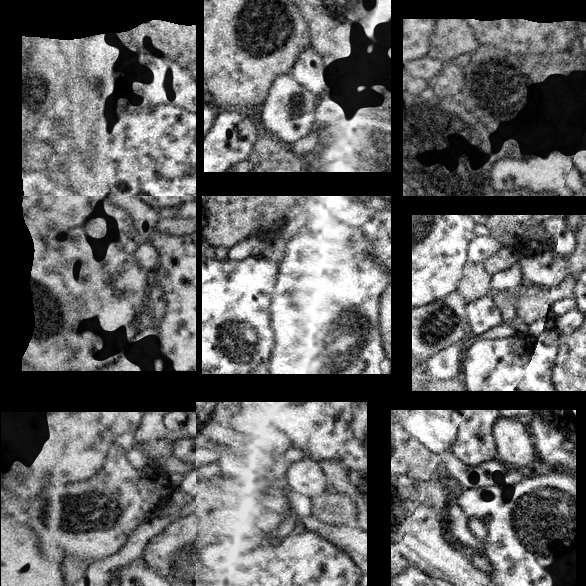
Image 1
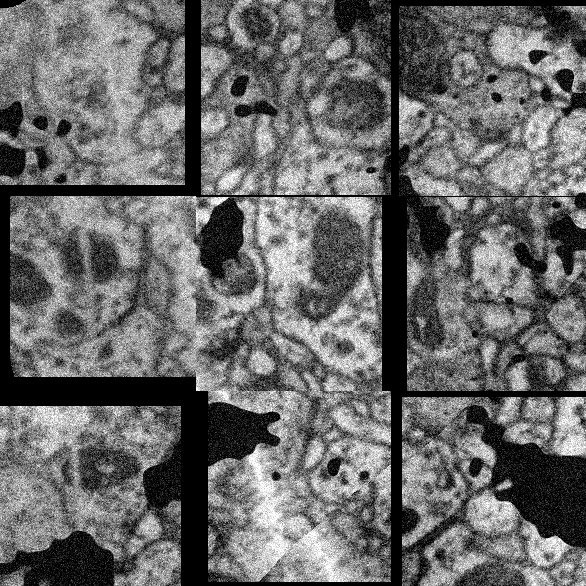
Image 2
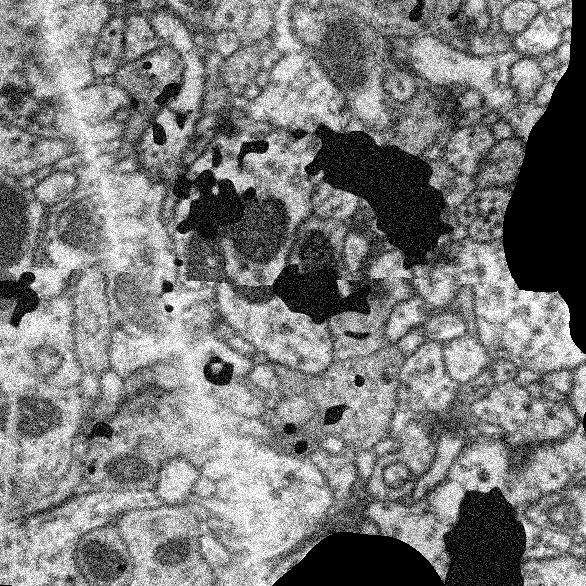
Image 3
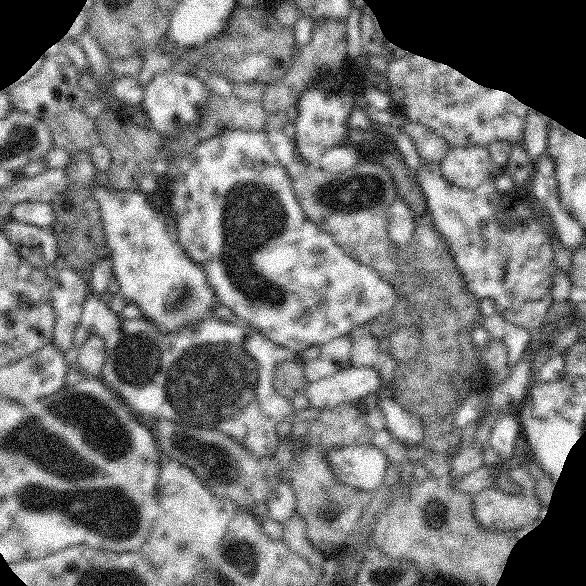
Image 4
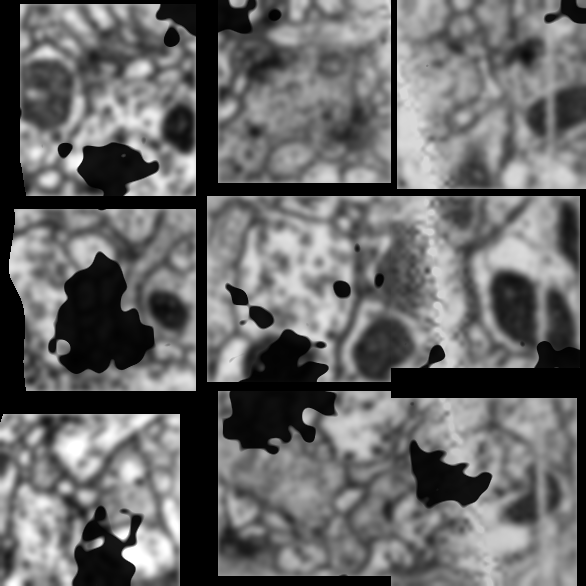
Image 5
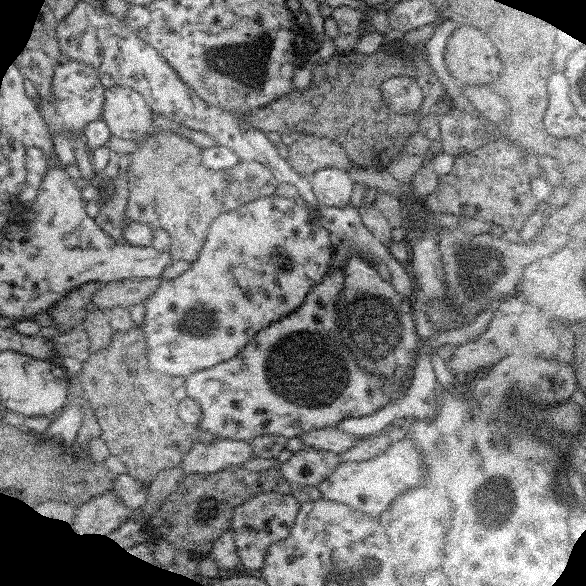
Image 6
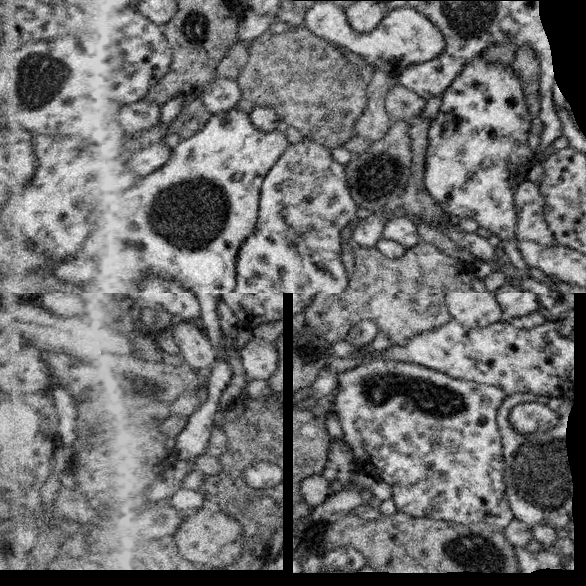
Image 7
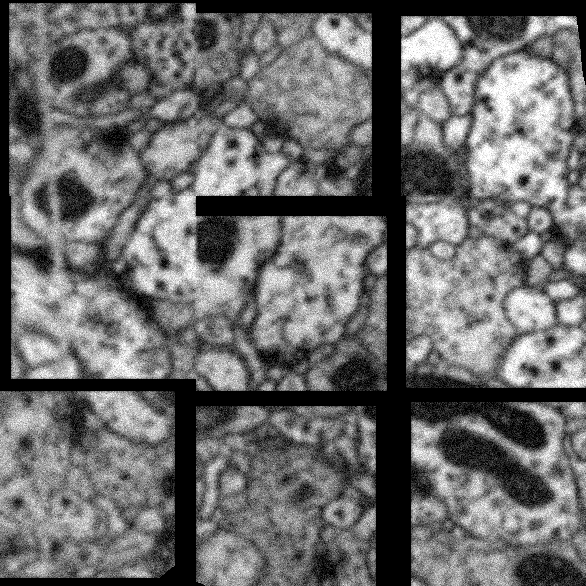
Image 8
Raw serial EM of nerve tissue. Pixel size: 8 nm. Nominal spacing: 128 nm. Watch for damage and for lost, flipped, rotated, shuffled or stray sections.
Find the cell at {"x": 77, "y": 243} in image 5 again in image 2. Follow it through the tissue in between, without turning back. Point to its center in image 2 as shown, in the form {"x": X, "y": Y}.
{"x": 568, "y": 317}

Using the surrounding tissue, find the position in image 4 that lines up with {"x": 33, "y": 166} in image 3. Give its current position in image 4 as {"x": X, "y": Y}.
{"x": 56, "y": 371}

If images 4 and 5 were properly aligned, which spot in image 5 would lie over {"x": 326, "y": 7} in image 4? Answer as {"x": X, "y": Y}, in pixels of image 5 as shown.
{"x": 45, "y": 472}

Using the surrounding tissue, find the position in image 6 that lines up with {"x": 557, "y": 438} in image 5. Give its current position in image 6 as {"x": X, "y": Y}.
{"x": 419, "y": 554}

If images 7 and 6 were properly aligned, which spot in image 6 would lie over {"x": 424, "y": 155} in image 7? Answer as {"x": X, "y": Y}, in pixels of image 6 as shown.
{"x": 82, "y": 285}

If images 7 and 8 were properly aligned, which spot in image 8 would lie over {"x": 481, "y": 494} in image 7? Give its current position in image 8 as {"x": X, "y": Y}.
{"x": 550, "y": 513}

